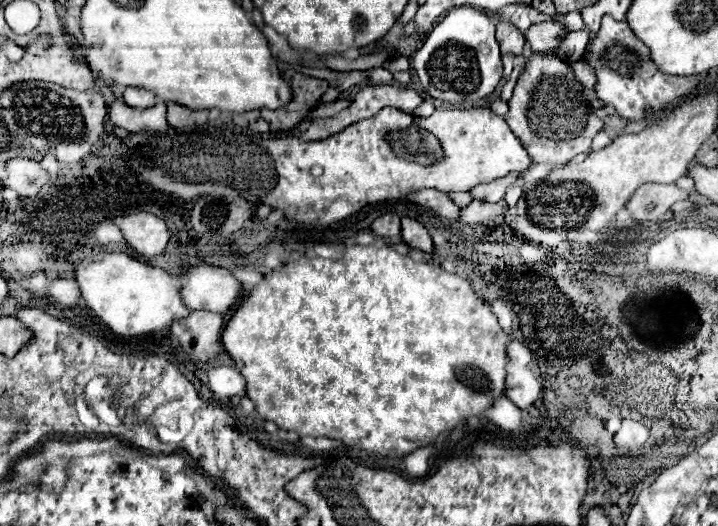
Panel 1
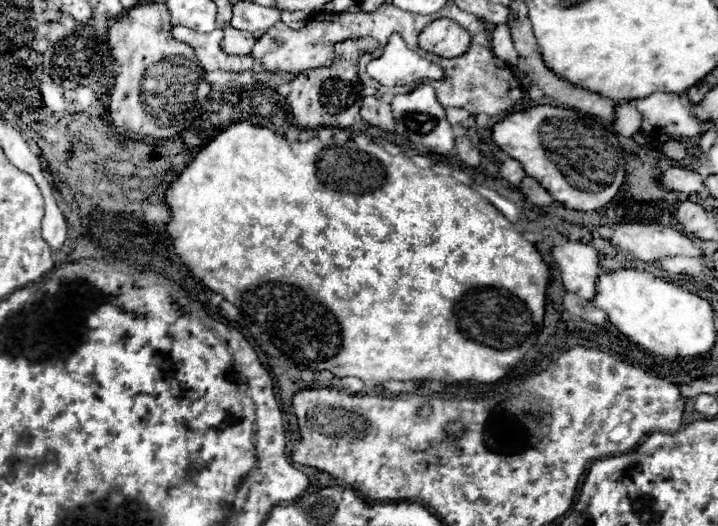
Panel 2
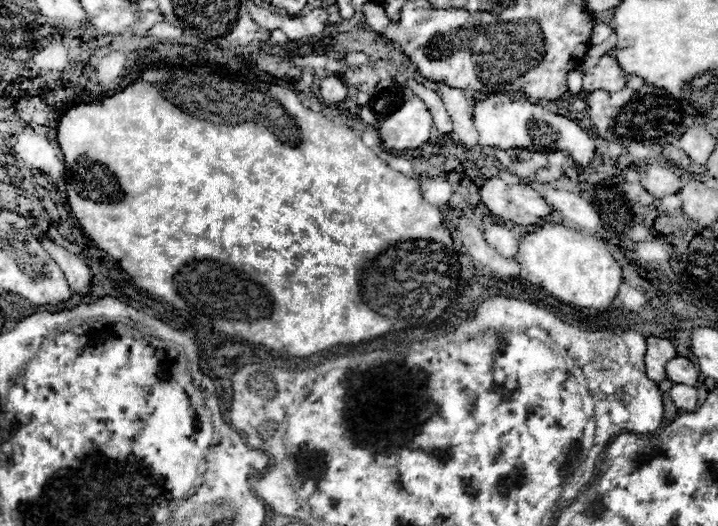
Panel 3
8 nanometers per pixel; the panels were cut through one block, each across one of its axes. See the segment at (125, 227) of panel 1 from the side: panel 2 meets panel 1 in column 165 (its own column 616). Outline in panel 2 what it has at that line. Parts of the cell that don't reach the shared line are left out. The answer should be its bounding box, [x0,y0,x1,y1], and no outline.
[608,222,702,262]

